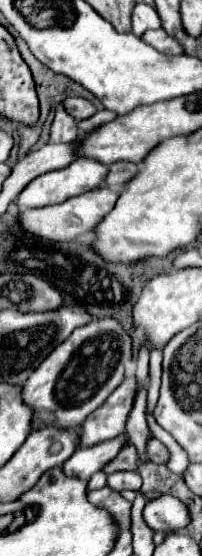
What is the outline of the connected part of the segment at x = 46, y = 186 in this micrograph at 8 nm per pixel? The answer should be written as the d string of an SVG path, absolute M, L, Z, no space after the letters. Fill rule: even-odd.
M77 158L68 168L48 172L34 178L16 198L20 210L24 208L42 208L50 204L60 204L72 196L80 196L98 188L98 184L106 178L108 166L88 160Z

